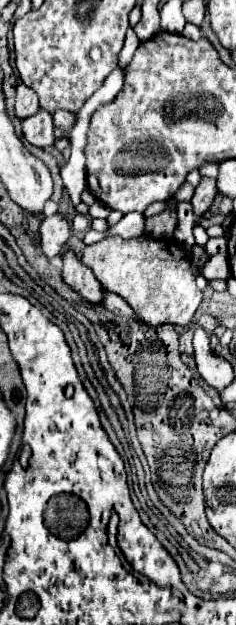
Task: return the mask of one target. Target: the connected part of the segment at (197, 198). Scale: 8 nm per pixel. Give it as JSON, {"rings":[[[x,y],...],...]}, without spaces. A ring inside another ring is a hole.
{"rings":[[[202,177],[200,185],[196,187],[194,197],[192,197],[192,211],[194,211],[196,217],[202,217],[208,211],[214,195],[216,195],[216,179]]]}

